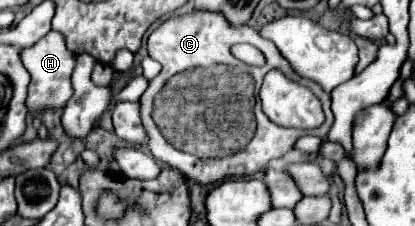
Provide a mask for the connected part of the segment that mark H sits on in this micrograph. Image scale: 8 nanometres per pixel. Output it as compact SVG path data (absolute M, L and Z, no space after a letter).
M50 31L34 47L22 49L20 57L22 57L24 67L28 69L28 73L32 77L30 85L28 85L26 107L32 113L40 113L40 111L48 111L48 109L52 109L52 111L64 109L68 99L74 93L72 83L70 83L70 75L72 75L74 63L76 63L76 55L72 55L72 51L68 51L64 35L60 35L58 31Z

